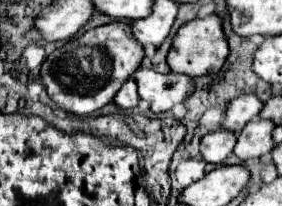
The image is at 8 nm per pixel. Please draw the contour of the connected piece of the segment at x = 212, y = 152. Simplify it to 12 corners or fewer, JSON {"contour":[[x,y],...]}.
{"contour":[[230,131],[202,137],[200,155],[206,163],[222,163],[234,149]]}

